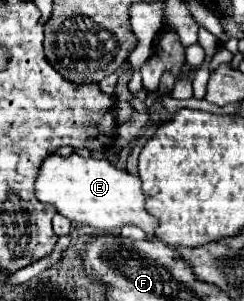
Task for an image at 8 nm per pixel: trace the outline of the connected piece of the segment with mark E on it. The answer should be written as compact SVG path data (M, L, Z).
M56 153L48 155L36 179L36 197L44 203L54 205L56 211L70 221L90 225L104 233L122 229L124 225L136 225L146 235L154 235L158 229L158 219L144 209L140 177L118 169L106 159L84 159L78 153L70 157L60 157Z

